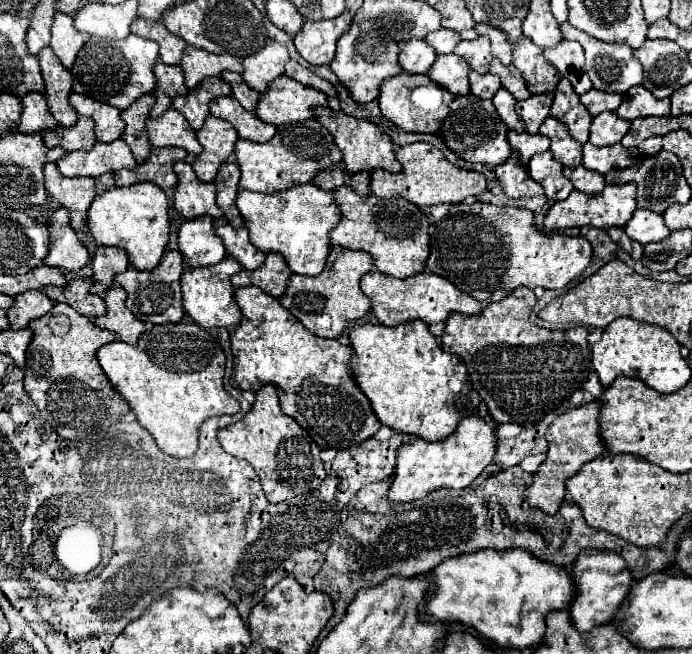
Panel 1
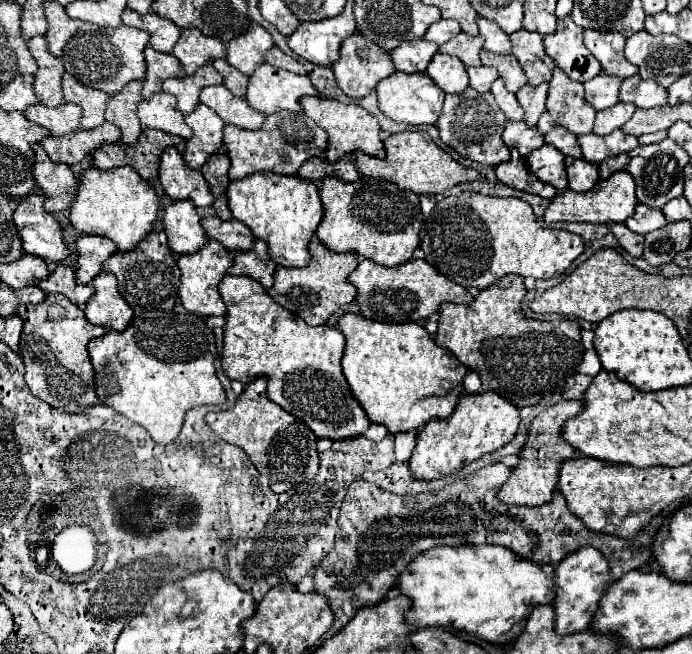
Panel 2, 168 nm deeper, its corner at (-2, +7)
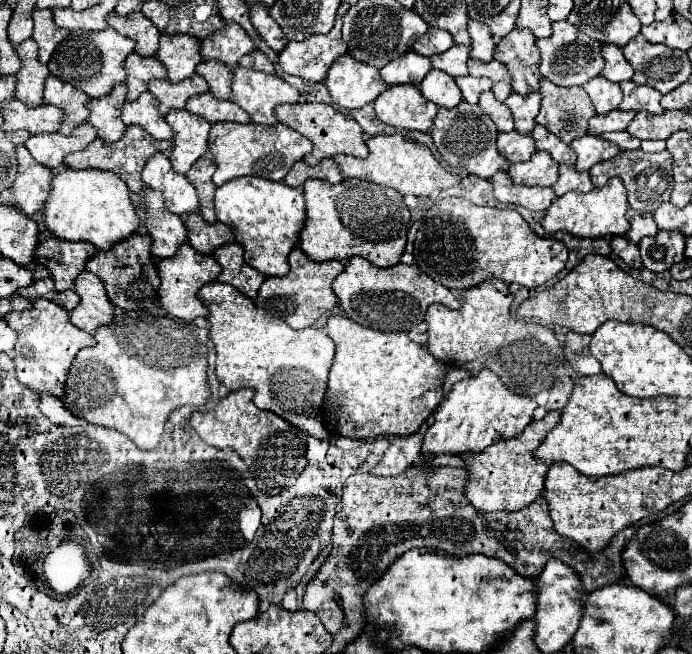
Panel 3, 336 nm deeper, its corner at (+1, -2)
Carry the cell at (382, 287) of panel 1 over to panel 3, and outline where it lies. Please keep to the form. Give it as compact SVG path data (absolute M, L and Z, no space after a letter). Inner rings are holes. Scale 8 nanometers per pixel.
M351 257L345 263L345 269L335 277L331 285L333 293L339 299L345 315L365 327L377 331L405 331L409 333L415 325L425 319L425 311L433 303L443 303L449 309L459 309L461 303L455 293L441 283L435 283L431 277L421 273L415 265L397 263L389 269L373 267L363 257Z

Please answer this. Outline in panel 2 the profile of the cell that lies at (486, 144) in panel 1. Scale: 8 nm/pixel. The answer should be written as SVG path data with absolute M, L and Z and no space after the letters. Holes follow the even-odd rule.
M466 88L466 92L462 94L446 94L442 114L436 122L440 130L440 138L446 146L454 148L464 158L470 158L474 162L488 164L488 166L496 166L508 160L510 156L510 150L502 142L504 124L506 124L506 116L498 108L492 92L480 94L474 88Z

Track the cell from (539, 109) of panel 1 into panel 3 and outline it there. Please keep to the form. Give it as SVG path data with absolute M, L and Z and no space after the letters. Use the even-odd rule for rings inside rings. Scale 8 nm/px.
M511 93L505 99L505 105L511 109L513 119L515 119L515 131L517 133L531 133L535 127L535 117L539 113L541 105L541 95L539 93L529 93L529 95L517 95Z

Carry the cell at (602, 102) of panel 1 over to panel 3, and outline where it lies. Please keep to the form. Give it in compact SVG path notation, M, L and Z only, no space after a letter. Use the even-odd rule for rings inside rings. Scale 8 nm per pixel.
M595 77L595 79L587 81L583 85L583 89L589 93L597 113L609 113L613 109L619 109L623 93L617 83L611 83L605 77Z

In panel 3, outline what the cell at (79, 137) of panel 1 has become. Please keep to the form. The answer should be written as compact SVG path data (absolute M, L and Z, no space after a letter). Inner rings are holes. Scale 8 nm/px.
M13 99L5 101L1 107L3 115L3 129L5 131L17 131L25 129L31 135L33 133L55 133L59 131L63 113L61 109L53 105L39 105L39 107L27 107L25 103Z

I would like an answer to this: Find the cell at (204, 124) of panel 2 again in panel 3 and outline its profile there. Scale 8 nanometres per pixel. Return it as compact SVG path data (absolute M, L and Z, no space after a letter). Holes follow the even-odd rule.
M177 109L165 115L165 121L171 125L175 137L173 137L173 151L171 151L171 165L177 173L187 173L191 165L205 155L209 147L209 129L211 125L197 117L187 113L185 109Z

